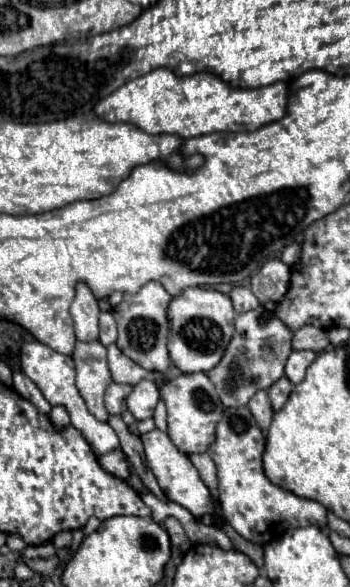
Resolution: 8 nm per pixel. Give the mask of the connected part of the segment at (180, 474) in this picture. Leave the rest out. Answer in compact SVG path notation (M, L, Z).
M153 429L151 433L145 433L141 435L143 439L143 445L145 445L145 457L147 457L147 463L155 475L155 479L159 481L163 493L167 495L169 501L173 503L179 503L181 507L185 507L187 511L191 511L195 517L203 517L207 513L215 513L215 499L209 491L209 487L201 481L197 469L193 467L193 463L189 461L187 455L183 455L173 443L171 439L167 437L167 433L159 431L159 429Z

